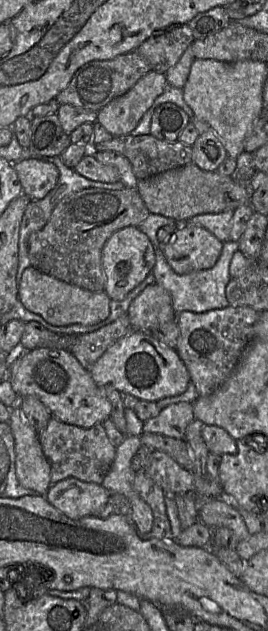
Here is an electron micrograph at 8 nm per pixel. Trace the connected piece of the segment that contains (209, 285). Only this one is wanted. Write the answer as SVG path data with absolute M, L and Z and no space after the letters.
M150 213L150 215L138 225L138 228L149 237L155 250L156 262L152 270L152 274L156 279L155 283L169 293L173 308L177 314L183 311L204 313L210 310L226 308L230 305L226 297L226 286L231 279L229 268L233 254L239 249L239 243L234 241L223 242L222 253L212 268L179 275L175 273L167 263L162 251L164 244L161 244L157 237L157 232L161 227L176 225L178 223L186 223L186 221L177 221L170 217Z

